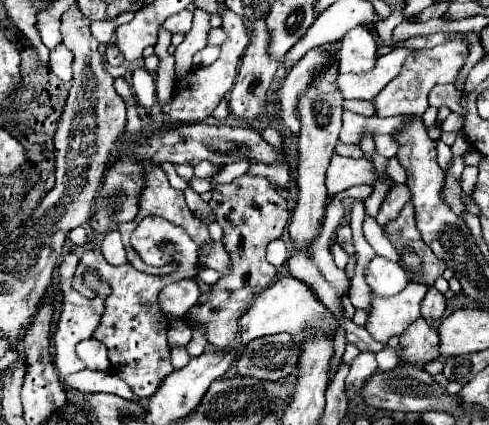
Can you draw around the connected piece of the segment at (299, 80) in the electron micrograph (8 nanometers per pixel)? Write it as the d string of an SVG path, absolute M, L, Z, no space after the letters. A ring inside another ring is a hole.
M342 39L308 51L290 69L290 73L284 79L284 85L280 87L280 101L278 101L280 117L292 133L298 133L302 127L302 121L298 119L298 95L308 87L310 79L314 79L314 71L322 67L322 55L326 55L326 47L342 47Z

